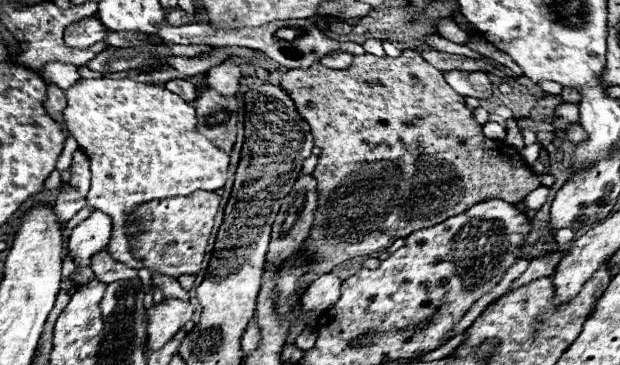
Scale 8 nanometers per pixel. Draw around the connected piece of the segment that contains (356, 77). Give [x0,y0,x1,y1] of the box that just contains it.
[278,50,542,278]

